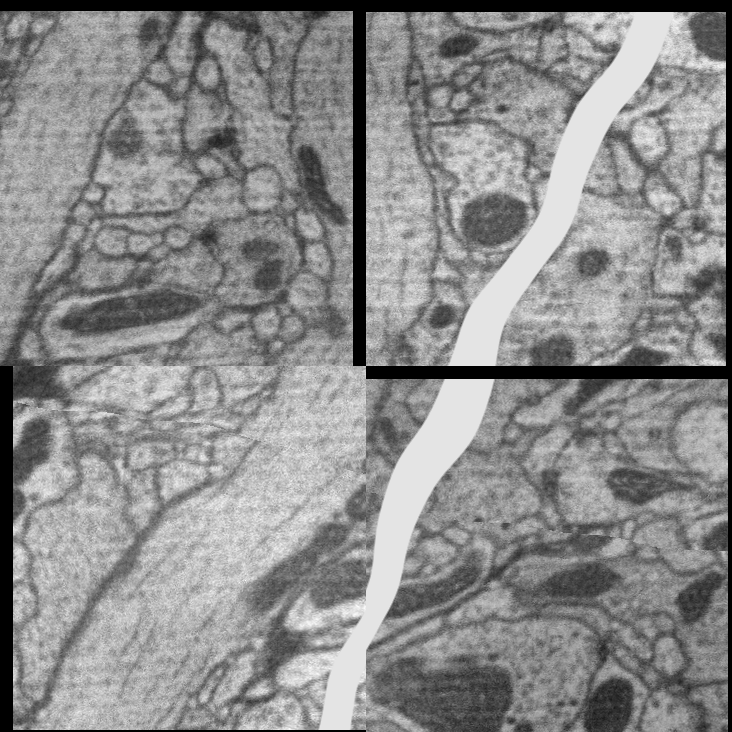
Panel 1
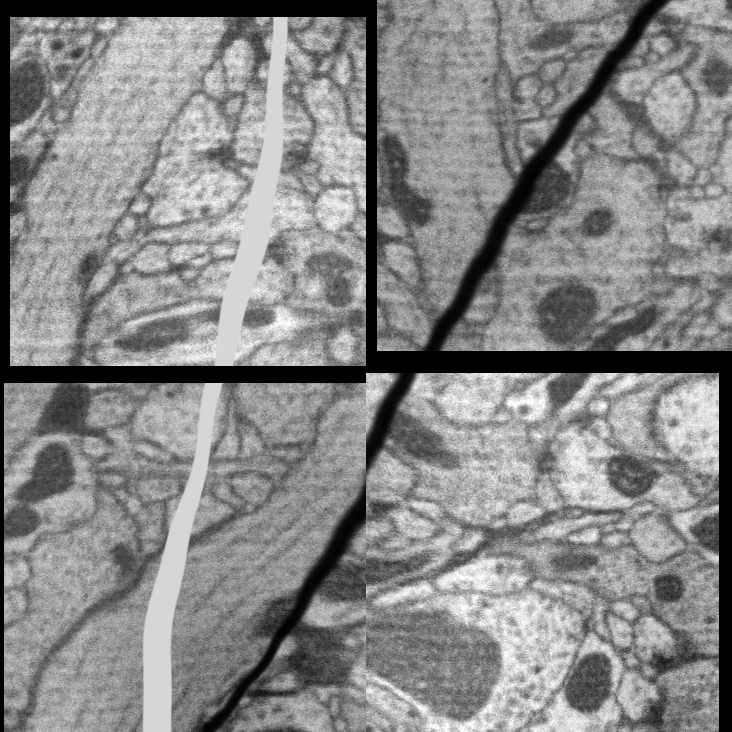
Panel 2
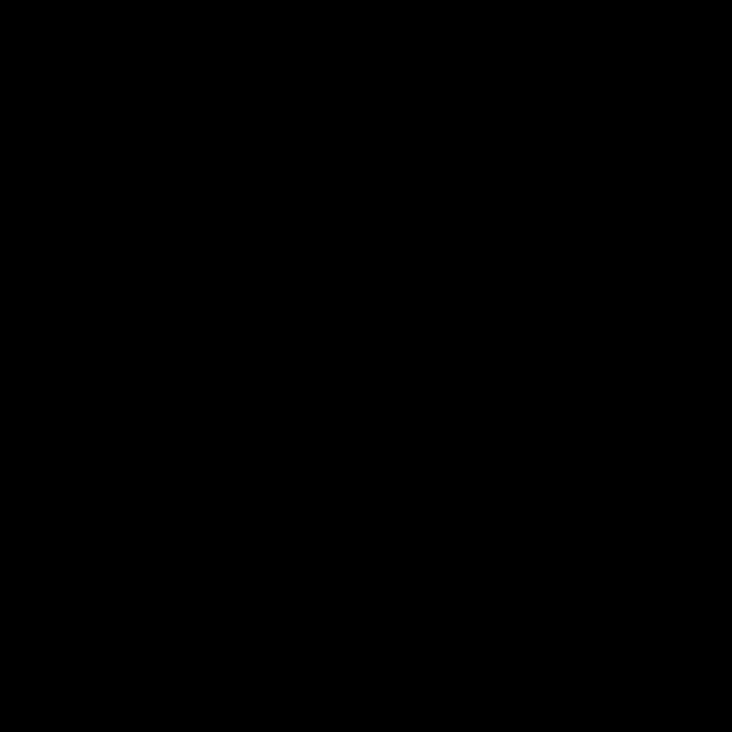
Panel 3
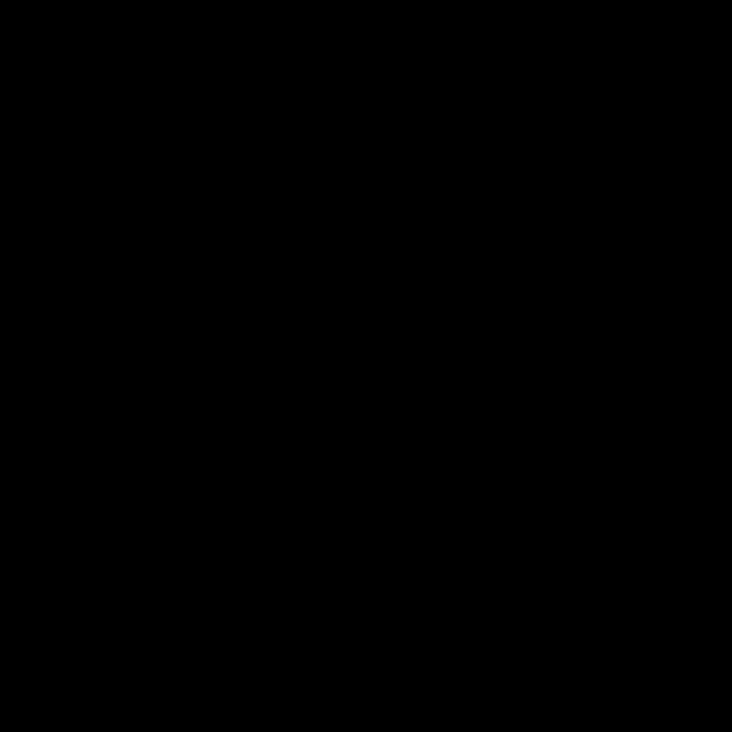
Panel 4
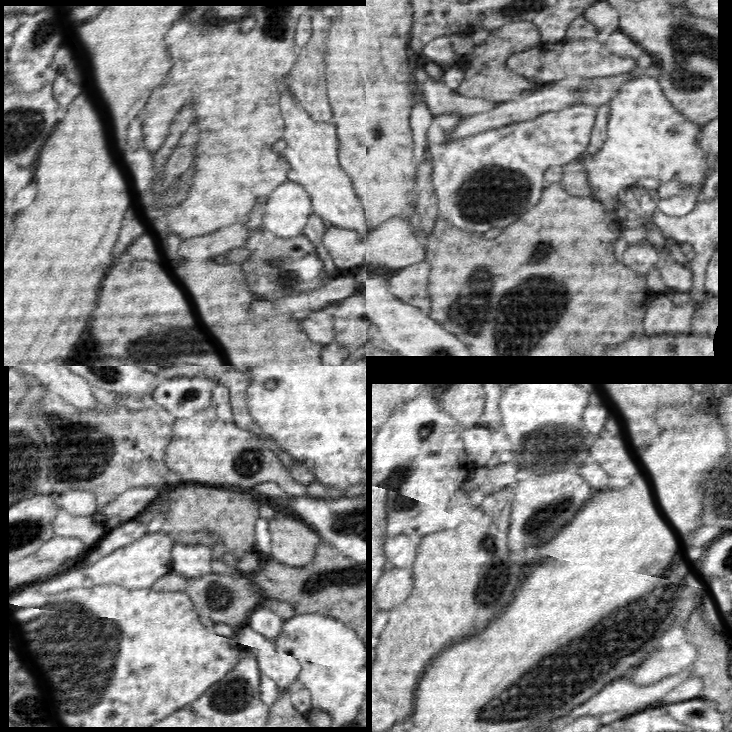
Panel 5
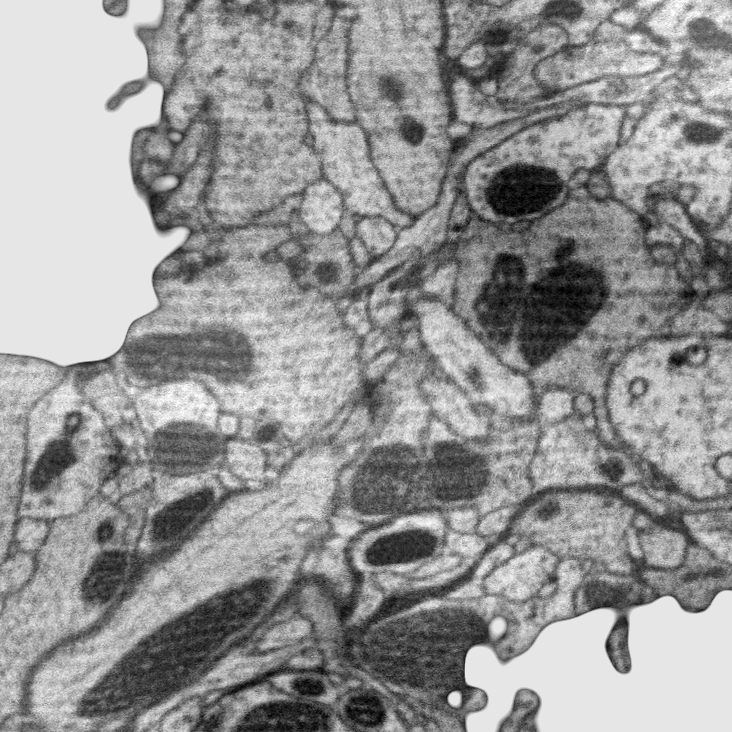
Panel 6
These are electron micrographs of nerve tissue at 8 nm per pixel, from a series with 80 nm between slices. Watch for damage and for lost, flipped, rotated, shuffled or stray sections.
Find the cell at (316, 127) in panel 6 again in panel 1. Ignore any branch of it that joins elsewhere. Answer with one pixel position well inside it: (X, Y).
(262, 138)

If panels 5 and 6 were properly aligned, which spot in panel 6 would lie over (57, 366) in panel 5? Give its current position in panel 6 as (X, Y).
(431, 373)

